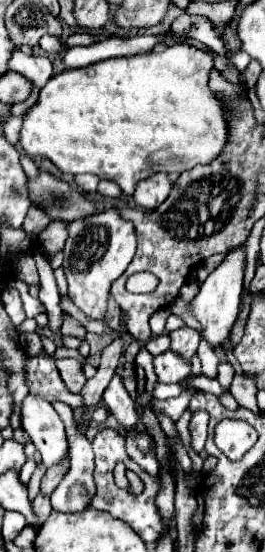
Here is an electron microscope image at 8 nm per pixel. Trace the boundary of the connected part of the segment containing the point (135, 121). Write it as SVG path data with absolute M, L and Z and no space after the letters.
M185 43L169 45L163 51L67 69L47 81L39 103L27 111L21 129L21 147L31 157L51 159L63 173L93 173L99 179L115 181L123 195L133 195L135 185L153 173L183 173L195 165L209 165L223 153L229 141L227 105L209 89L211 69L213 57Z

